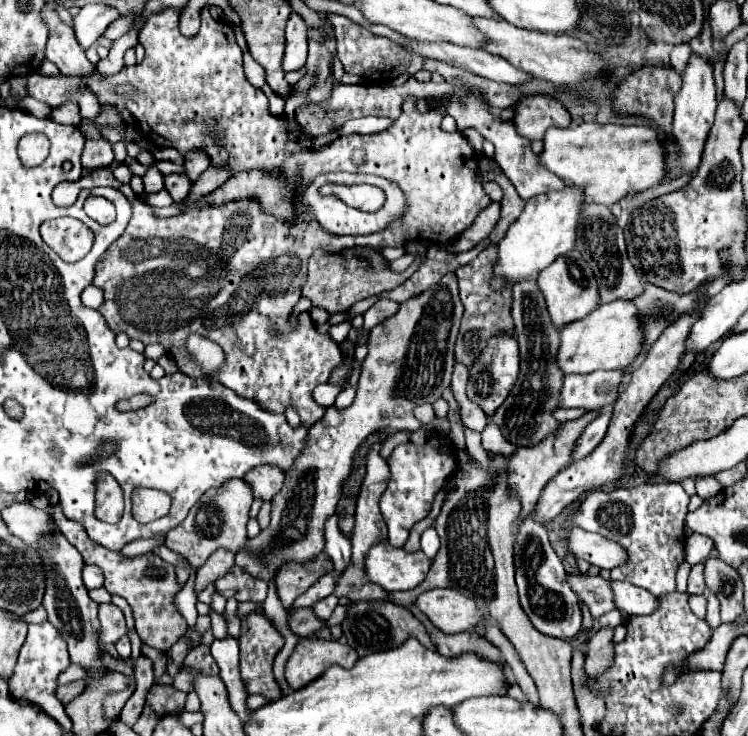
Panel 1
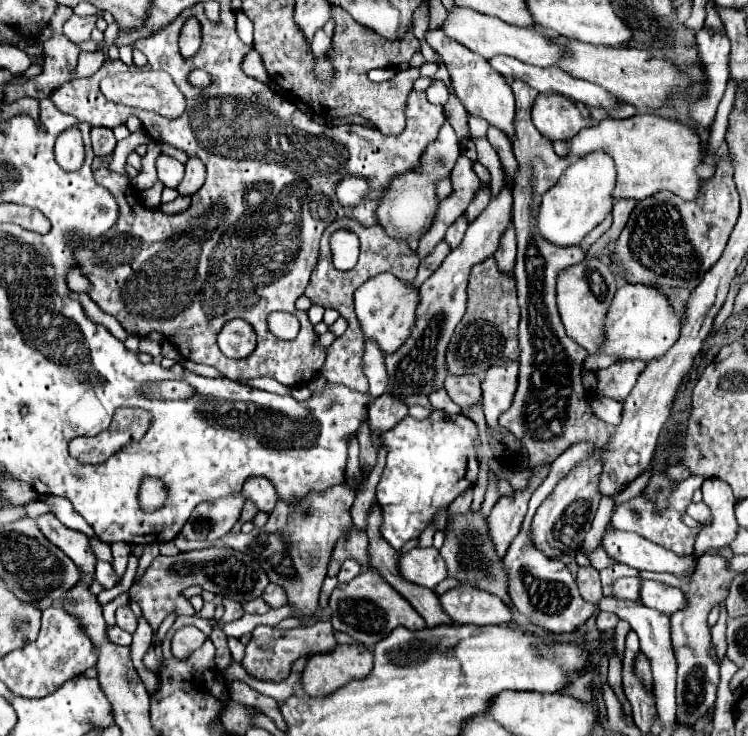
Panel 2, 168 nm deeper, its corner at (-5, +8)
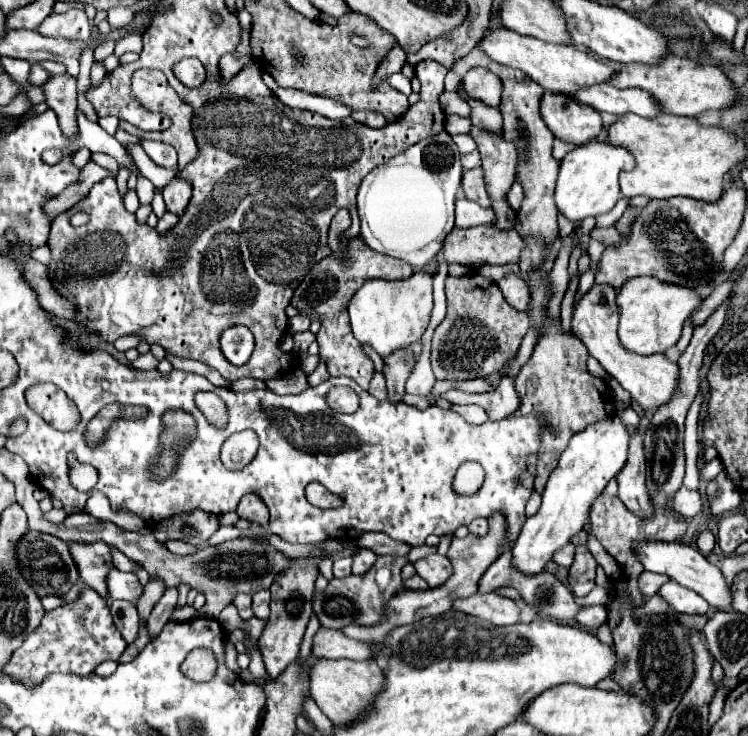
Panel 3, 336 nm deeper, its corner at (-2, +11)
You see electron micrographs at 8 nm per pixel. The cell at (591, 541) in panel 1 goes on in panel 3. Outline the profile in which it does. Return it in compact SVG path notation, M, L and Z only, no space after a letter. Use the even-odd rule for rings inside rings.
M646 542L646 544L638 544L636 548L636 556L638 560L644 564L646 570L650 572L658 572L658 574L666 574L672 580L676 580L678 584L692 588L694 592L698 592L714 610L732 610L732 590L726 584L722 572L710 564L706 560L706 556L688 544L668 544L668 542Z

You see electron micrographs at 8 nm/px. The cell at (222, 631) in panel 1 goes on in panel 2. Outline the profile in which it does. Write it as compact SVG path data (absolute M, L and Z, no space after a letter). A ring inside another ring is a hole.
M227 637L227 645L229 645L229 649L231 649L233 661L241 663L241 659L243 659L243 653L245 653L245 645L243 645L239 639L235 639L235 637Z

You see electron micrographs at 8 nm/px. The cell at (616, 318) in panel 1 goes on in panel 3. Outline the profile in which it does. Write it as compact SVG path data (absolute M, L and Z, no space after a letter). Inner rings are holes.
M644 276L644 278L628 280L620 288L616 302L620 308L622 346L636 354L648 356L648 354L666 352L680 340L686 318L690 318L692 312L702 304L702 298L692 288L684 288L678 284L656 280L652 276Z

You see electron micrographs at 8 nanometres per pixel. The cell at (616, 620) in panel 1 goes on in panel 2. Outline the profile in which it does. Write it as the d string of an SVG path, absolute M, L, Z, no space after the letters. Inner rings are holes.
M601 611L601 613L597 615L597 627L599 627L601 631L613 631L615 625L617 625L617 621L619 621L619 617L617 617L615 613L605 613L605 611Z

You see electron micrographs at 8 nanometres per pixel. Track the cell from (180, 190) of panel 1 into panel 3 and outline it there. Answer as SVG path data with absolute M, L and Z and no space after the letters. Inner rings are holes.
M142 140L142 148L148 152L150 160L164 168L176 168L176 150L170 144L154 142L154 140Z

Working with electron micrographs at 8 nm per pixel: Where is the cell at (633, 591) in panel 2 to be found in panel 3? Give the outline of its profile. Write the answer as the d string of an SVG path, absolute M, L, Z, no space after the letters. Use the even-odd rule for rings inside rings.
M642 572L640 578L638 578L638 586L640 586L640 592L644 596L654 596L658 590L660 590L660 584L666 584L670 582L668 576L664 574L654 574L654 572Z

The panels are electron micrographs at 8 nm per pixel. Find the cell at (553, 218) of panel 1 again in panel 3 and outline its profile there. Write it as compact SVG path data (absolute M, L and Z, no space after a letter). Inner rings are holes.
M592 140L576 146L572 152L566 154L566 158L560 164L560 174L554 194L558 212L572 222L610 212L620 198L618 174L632 168L634 168L634 156L626 148L610 144L608 140Z

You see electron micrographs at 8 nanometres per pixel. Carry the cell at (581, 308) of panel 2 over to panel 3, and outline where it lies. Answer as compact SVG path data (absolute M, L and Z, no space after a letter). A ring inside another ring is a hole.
M594 284L594 288L574 306L572 332L584 342L590 356L594 356L604 366L604 370L612 378L616 378L620 386L628 390L644 410L658 410L660 406L668 404L668 400L672 400L678 388L678 364L668 360L664 354L640 356L628 352L618 338L618 318L620 312L616 308L614 288L606 284Z

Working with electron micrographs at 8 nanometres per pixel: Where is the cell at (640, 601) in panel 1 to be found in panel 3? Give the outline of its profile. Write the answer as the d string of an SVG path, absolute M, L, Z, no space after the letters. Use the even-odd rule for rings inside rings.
M674 580L668 582L668 584L664 584L660 588L660 594L680 614L700 614L700 616L708 614L708 608L710 608L708 602L700 594L692 592L690 588L684 588L684 586L676 584Z

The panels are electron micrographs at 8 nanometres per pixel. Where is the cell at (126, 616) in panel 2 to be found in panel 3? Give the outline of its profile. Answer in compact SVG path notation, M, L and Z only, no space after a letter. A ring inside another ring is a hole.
M112 600L110 602L110 612L112 612L114 624L120 630L122 638L128 644L132 644L138 638L138 628L140 628L140 618L138 618L138 612L136 612L136 606L132 602Z

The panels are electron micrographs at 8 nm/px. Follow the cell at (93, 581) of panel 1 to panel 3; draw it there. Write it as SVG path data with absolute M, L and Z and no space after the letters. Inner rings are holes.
M112 568L108 574L108 592L110 592L110 598L136 602L140 600L144 586L140 584L136 574L126 574L126 572L120 572L118 568Z

